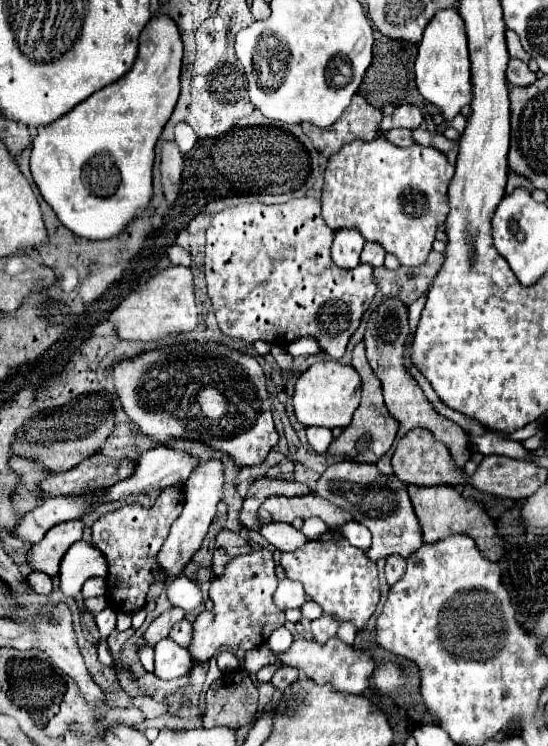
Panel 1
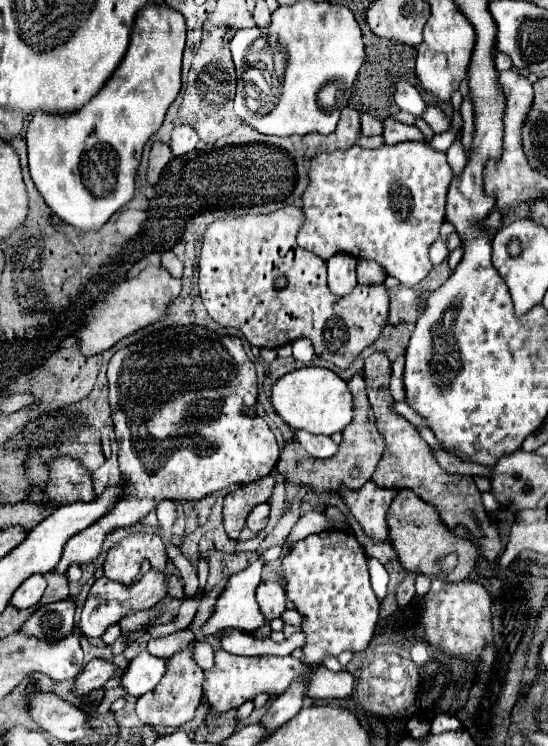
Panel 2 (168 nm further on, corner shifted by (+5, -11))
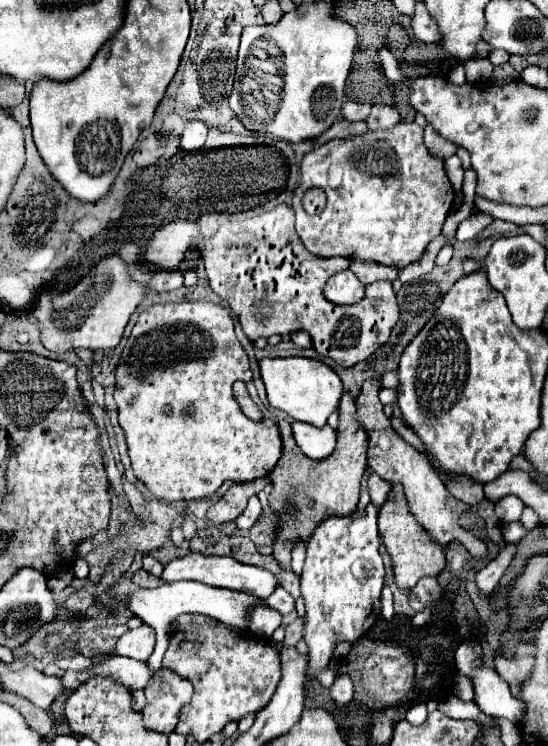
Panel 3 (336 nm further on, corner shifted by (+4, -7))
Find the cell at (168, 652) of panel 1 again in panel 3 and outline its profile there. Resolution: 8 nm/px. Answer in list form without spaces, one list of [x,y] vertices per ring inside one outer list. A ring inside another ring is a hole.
[[[111,656],[101,664],[93,664],[78,674],[79,684],[86,683],[94,675],[113,678],[129,690],[143,690],[153,676],[147,662],[129,656]]]

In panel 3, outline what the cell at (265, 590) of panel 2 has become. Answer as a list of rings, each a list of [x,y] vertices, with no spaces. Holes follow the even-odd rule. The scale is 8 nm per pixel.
[[[191,552],[187,556],[183,556],[183,558],[175,558],[173,562],[169,562],[165,566],[161,578],[165,582],[195,580],[195,582],[203,582],[207,586],[219,586],[219,588],[231,588],[231,590],[249,592],[249,594],[259,596],[259,598],[269,598],[277,588],[277,578],[265,568],[239,564],[237,560],[231,560],[231,558],[225,558],[225,556],[205,556],[205,554],[197,554],[197,552]]]

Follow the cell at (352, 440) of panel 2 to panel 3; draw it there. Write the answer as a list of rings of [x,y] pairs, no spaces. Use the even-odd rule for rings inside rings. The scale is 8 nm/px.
[[[345,392],[339,406],[339,428],[337,428],[337,448],[329,458],[311,460],[303,456],[295,438],[289,434],[289,422],[279,420],[279,432],[283,440],[283,454],[269,474],[273,482],[273,492],[269,496],[271,508],[279,514],[279,530],[291,542],[313,534],[313,528],[327,516],[349,516],[359,502],[361,478],[367,468],[367,446],[369,434],[357,420],[355,398]]]

